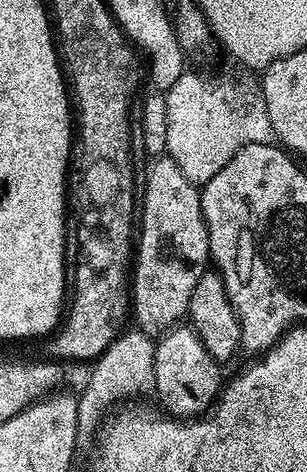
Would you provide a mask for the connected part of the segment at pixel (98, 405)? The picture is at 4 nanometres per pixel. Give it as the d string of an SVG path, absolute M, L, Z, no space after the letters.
M132 329L126 330L115 338L113 344L96 358L92 364L92 371L85 383L85 387L77 397L78 403L78 427L80 434L92 435L100 428L104 420L103 414L113 403L141 394L154 384L153 358L155 357L154 340L147 334Z

